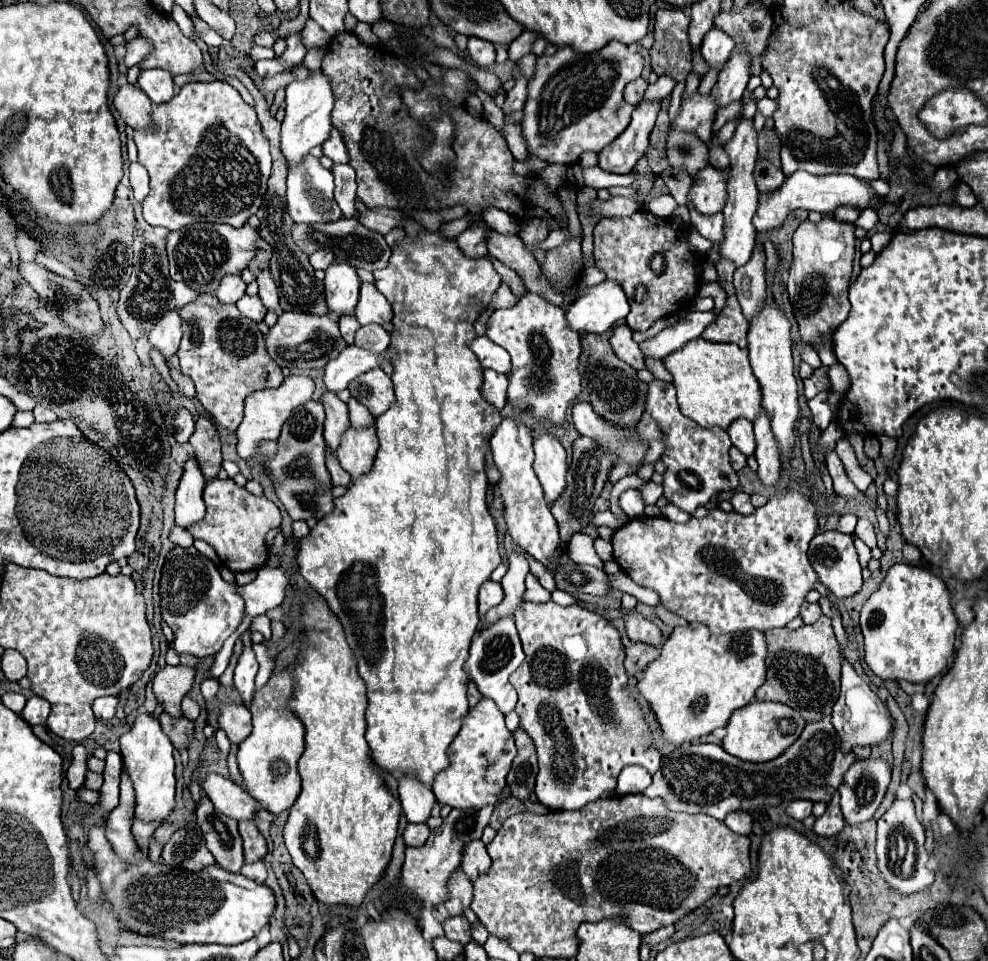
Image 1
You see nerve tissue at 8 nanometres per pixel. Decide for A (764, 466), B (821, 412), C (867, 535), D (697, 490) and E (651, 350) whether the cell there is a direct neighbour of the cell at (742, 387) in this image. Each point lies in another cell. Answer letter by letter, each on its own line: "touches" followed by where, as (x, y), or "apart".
A: touches (757, 413)
B: apart
C: apart
D: touches (689, 417)
E: touches (679, 349)

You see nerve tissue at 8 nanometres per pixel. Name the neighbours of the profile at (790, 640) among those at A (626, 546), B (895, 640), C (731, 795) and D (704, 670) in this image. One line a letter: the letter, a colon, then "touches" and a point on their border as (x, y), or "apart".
A: touches (774, 628)
B: apart
C: touches (818, 718)
D: touches (765, 664)

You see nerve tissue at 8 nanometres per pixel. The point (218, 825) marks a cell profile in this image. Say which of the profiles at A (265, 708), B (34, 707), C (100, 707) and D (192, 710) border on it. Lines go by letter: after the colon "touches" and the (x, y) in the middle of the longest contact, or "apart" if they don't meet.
A: apart
B: apart
C: apart
D: apart

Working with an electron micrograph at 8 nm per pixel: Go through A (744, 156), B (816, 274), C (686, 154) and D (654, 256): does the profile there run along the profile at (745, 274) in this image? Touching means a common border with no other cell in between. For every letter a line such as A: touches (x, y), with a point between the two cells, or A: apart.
A: touches (750, 258)
B: apart
C: apart
D: apart

